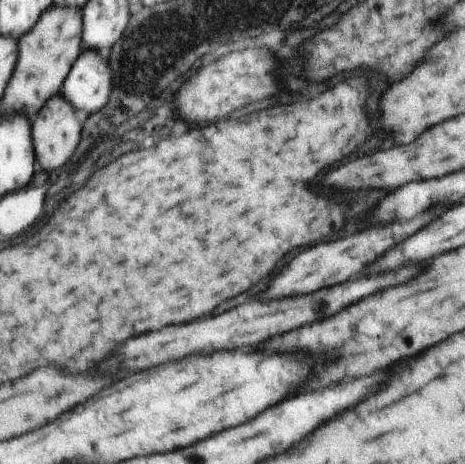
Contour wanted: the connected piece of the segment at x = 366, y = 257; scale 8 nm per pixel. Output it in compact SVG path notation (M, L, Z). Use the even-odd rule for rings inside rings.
M437 204L437 206L431 206L427 212L423 212L421 218L415 216L413 220L407 220L407 222L375 224L375 226L369 226L361 232L355 232L355 236L345 236L343 240L315 244L315 246L299 252L293 260L289 260L287 266L279 272L279 276L275 276L273 282L269 282L263 296L265 298L281 298L281 296L289 296L289 294L307 294L307 292L313 292L317 288L327 288L327 286L345 282L347 278L353 276L353 272L355 272L355 276L365 276L367 266L373 264L375 258L379 258L385 250L403 242L411 234L415 234L419 228L423 228L433 218L437 218L441 212L443 212L443 206Z

